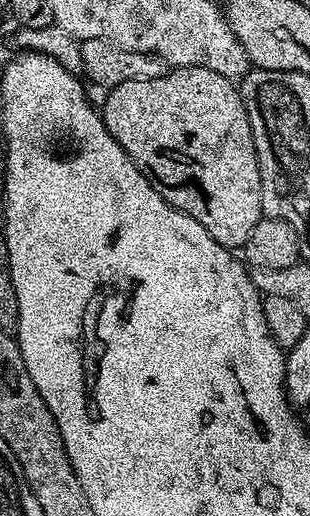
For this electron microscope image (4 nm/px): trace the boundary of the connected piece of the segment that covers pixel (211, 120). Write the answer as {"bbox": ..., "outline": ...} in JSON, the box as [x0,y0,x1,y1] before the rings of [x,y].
{"bbox":[103,65,263,251],"outline":[[[182,65],[170,68],[159,79],[119,83],[112,86],[106,93],[109,94],[105,97],[105,109],[103,108],[105,129],[116,139],[119,147],[123,147],[123,151],[133,160],[135,167],[139,167],[139,171],[148,179],[151,187],[155,187],[155,191],[159,191],[159,195],[168,205],[191,215],[191,219],[195,219],[195,223],[203,226],[207,230],[207,235],[211,235],[211,239],[215,239],[215,243],[234,251],[240,250],[247,243],[251,231],[255,231],[255,223],[261,221],[263,214],[261,211],[261,168],[255,151],[255,139],[245,104],[241,98],[241,90],[235,84],[234,78],[219,75],[219,71],[211,71],[202,65]]]}

